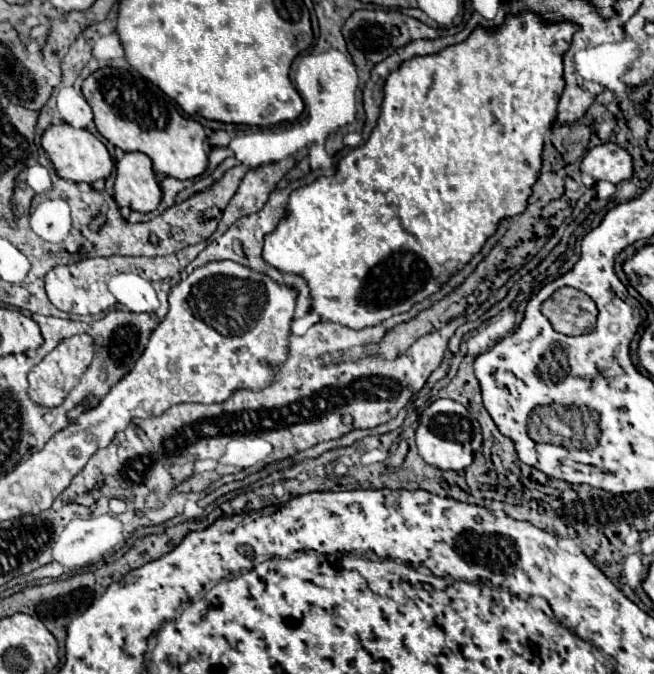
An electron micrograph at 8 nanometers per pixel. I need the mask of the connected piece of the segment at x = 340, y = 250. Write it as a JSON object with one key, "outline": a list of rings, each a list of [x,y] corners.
{"outline":[[[524,10],[524,14],[508,14],[504,18],[504,26],[500,30],[488,30],[484,26],[476,26],[474,32],[460,44],[448,46],[440,50],[440,54],[416,56],[400,64],[396,72],[392,72],[384,86],[384,102],[382,114],[378,118],[376,128],[372,130],[366,144],[354,148],[346,158],[340,160],[338,172],[332,178],[318,178],[316,182],[292,192],[288,202],[288,218],[278,224],[278,228],[266,236],[264,240],[264,260],[282,272],[302,274],[310,286],[312,294],[312,310],[322,320],[332,320],[348,328],[364,328],[380,324],[382,320],[408,312],[416,302],[426,296],[438,292],[438,288],[464,264],[472,260],[472,256],[484,246],[484,242],[496,232],[498,222],[502,218],[510,218],[522,214],[526,208],[526,200],[532,194],[532,186],[540,176],[540,140],[552,130],[552,122],[556,120],[556,108],[560,94],[564,90],[564,66],[562,56],[570,48],[572,36],[580,30],[580,26],[572,20],[562,22],[546,22],[540,14],[532,10]]]}

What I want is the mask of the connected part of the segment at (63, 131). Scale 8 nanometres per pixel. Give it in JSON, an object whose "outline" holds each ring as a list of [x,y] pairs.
{"outline":[[[62,122],[62,124],[50,126],[48,130],[44,130],[40,144],[48,152],[52,164],[56,168],[56,174],[64,180],[92,184],[100,178],[108,178],[110,172],[112,172],[114,162],[112,162],[112,158],[106,150],[106,146],[88,130],[78,130],[78,128],[72,128],[72,126]]]}

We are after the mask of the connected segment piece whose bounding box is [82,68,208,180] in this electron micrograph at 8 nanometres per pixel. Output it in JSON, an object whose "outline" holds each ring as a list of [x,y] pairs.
{"outline":[[[100,68],[84,80],[82,94],[94,112],[96,130],[124,152],[144,152],[150,156],[156,174],[188,180],[206,170],[206,134],[202,124],[184,118],[176,102],[140,74],[124,68]]]}

